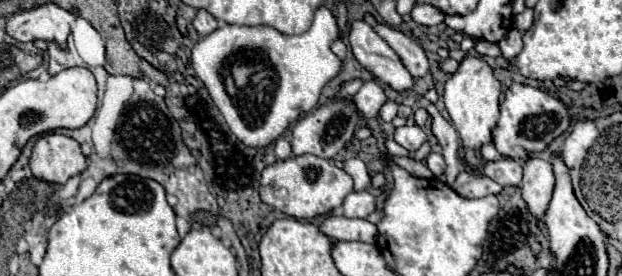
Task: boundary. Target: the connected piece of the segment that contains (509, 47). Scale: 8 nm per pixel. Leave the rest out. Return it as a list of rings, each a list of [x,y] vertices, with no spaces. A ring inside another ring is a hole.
[[[514,26],[514,28],[510,28],[510,32],[498,42],[504,58],[514,58],[514,56],[522,50],[522,36],[524,36],[524,32],[520,32],[520,30]]]

